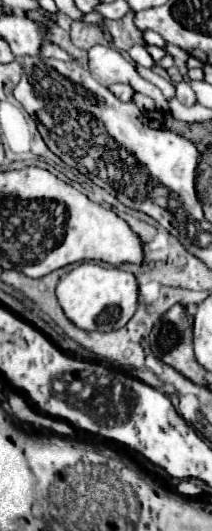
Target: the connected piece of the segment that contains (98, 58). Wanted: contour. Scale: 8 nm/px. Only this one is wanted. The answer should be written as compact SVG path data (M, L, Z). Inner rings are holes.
M95 45L89 49L89 71L103 83L129 83L137 93L147 95L155 101L157 110L168 110L168 101L163 93L143 77L139 77L136 70L136 63L127 61L117 49Z

